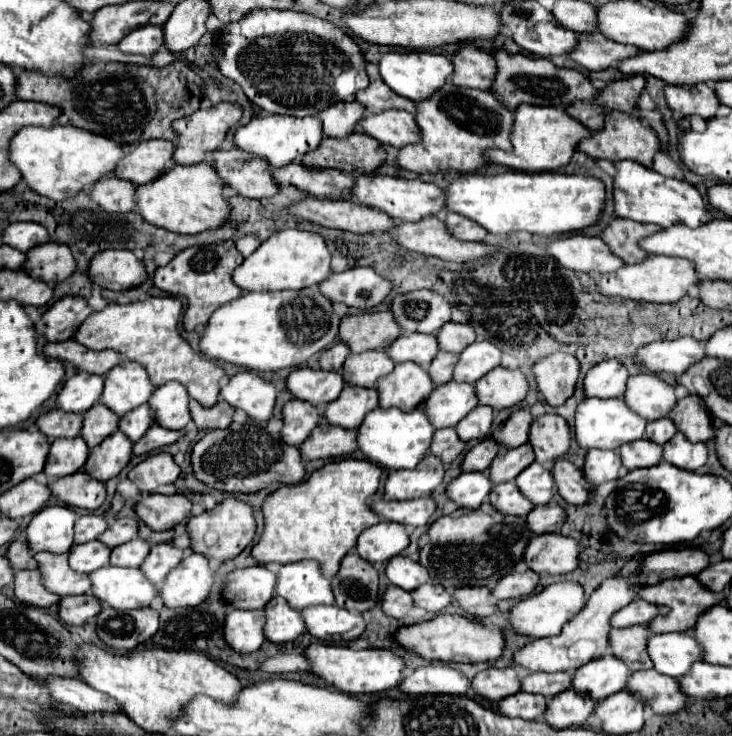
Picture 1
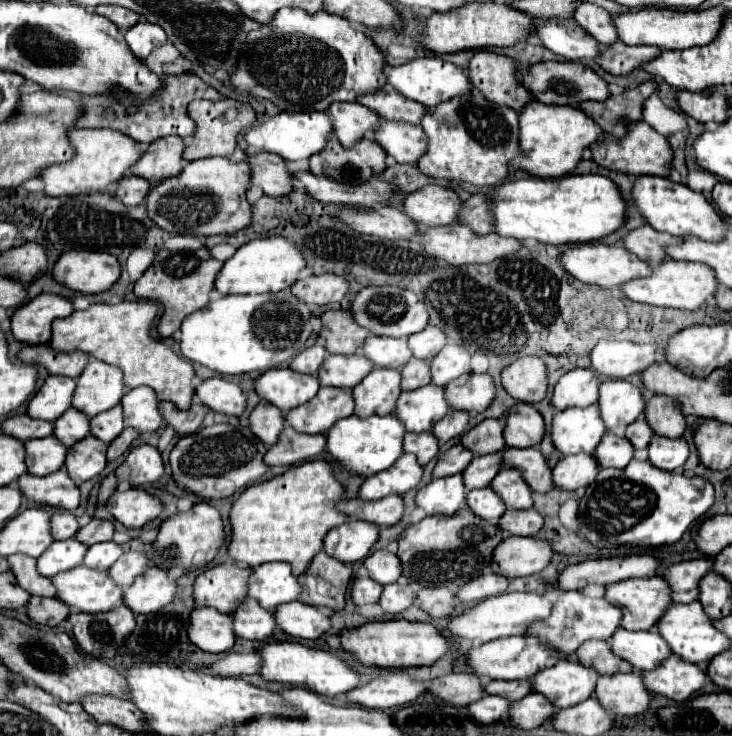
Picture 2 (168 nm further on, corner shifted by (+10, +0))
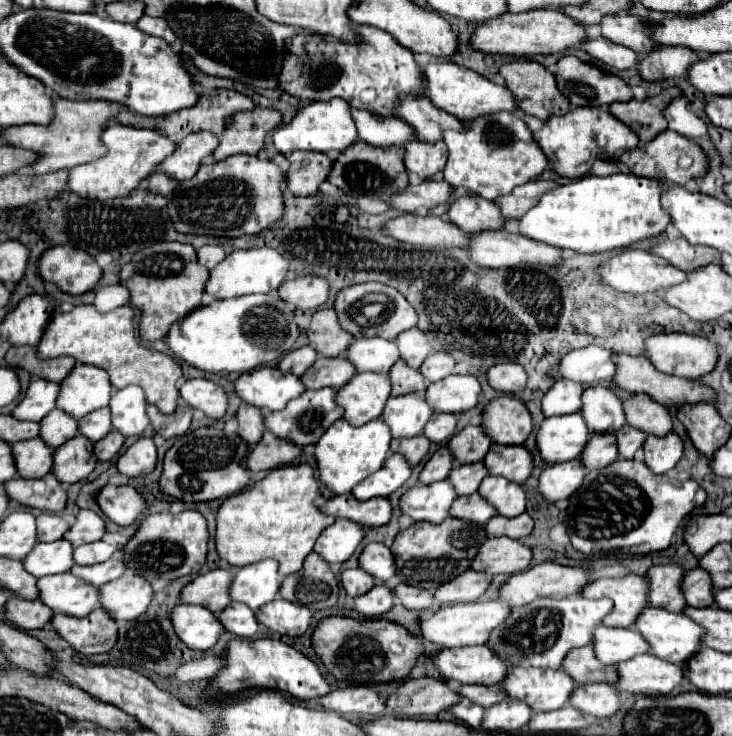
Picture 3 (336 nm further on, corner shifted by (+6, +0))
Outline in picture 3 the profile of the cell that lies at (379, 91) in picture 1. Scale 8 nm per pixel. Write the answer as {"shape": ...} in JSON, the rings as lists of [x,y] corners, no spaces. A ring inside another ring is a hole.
{"shape":[[[401,95],[401,107],[397,109],[397,117],[411,123],[417,131],[417,139],[425,143],[441,141],[445,129],[453,131],[465,129],[465,125],[457,117],[437,109],[427,97]]]}

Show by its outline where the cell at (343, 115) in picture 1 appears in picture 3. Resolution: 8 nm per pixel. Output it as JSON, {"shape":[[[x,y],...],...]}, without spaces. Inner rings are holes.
{"shape":[[[351,109],[353,119],[357,123],[359,139],[377,147],[391,147],[391,145],[405,145],[417,137],[415,129],[399,117],[381,117],[369,111]]]}

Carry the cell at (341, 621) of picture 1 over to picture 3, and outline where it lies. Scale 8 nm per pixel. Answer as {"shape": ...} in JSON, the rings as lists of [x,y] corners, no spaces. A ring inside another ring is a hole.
{"shape":[[[275,599],[257,611],[257,621],[271,631],[281,635],[299,637],[309,629],[313,613],[307,607],[289,603],[285,599]]]}

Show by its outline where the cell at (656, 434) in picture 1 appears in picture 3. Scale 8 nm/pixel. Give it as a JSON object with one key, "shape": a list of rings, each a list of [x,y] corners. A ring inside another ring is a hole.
{"shape":[[[623,425],[617,433],[617,449],[619,449],[619,455],[623,459],[633,459],[635,451],[643,447],[643,441],[645,441],[645,435],[641,431],[637,431],[635,427],[629,427],[629,425]]]}

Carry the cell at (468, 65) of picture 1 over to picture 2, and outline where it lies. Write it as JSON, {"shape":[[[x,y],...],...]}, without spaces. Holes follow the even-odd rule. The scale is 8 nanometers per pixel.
{"shape":[[[479,49],[469,59],[469,81],[475,89],[479,89],[485,99],[511,107],[519,111],[525,101],[531,101],[533,97],[521,83],[515,79],[515,63],[509,57]]]}

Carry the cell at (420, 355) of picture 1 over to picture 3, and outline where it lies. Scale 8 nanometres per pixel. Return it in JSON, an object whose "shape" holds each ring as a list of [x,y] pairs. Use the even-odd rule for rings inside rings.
{"shape":[[[381,337],[355,339],[347,347],[345,357],[355,365],[357,373],[361,371],[389,373],[389,367],[393,367],[393,363],[399,359],[397,343],[381,339]]]}

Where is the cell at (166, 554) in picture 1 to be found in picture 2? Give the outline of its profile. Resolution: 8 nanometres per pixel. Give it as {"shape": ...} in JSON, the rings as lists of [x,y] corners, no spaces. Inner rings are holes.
{"shape":[[[129,551],[109,569],[109,575],[113,575],[113,581],[121,583],[121,587],[129,587],[137,575],[141,575],[147,561],[149,559],[143,551]]]}

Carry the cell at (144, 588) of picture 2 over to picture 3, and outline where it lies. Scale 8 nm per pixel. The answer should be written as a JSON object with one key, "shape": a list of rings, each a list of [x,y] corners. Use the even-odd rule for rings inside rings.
{"shape":[[[133,573],[99,587],[99,603],[115,621],[129,621],[143,615],[151,603],[151,595],[151,585]]]}

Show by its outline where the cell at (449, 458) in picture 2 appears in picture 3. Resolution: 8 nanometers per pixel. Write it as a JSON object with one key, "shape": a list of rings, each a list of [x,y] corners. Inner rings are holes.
{"shape":[[[441,447],[425,463],[425,467],[423,467],[421,475],[419,475],[419,483],[429,485],[429,483],[435,483],[435,481],[443,481],[453,467],[455,467],[455,459],[453,459],[451,451],[447,447]]]}

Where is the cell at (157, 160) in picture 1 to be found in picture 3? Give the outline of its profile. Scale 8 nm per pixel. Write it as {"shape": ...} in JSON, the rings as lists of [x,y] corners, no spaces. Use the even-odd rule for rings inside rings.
{"shape":[[[201,131],[201,133],[191,133],[185,137],[185,141],[179,143],[177,151],[173,155],[169,155],[161,167],[157,167],[157,171],[173,177],[173,179],[179,179],[179,181],[185,181],[185,179],[191,179],[197,169],[201,167],[203,159],[209,157],[219,145],[219,139],[217,135],[209,133],[209,131]]]}

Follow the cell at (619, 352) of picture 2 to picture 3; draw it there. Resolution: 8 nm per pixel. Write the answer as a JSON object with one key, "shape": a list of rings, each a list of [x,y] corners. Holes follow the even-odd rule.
{"shape":[[[589,345],[561,357],[557,375],[547,373],[547,377],[573,379],[583,385],[595,385],[595,383],[609,383],[613,377],[613,369],[615,367],[611,361],[611,351],[597,345]]]}

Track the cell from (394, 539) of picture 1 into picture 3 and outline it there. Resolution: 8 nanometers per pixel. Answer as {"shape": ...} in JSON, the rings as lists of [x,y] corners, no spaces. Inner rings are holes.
{"shape":[[[335,519],[317,539],[313,551],[319,553],[327,563],[343,563],[363,539],[363,527],[349,519]]]}

